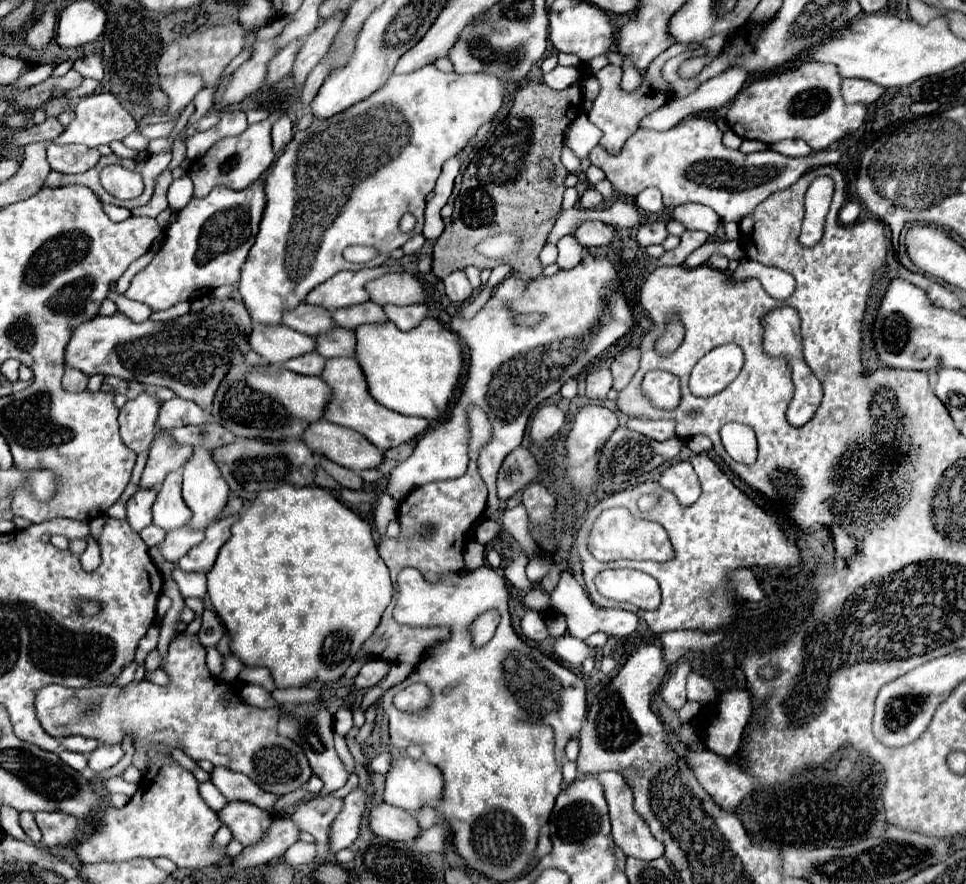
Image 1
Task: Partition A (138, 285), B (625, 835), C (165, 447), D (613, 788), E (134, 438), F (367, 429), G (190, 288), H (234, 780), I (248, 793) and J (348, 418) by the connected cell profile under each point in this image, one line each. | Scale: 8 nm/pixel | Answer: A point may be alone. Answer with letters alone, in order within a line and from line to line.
A G
B D
C
E
F J
H I

